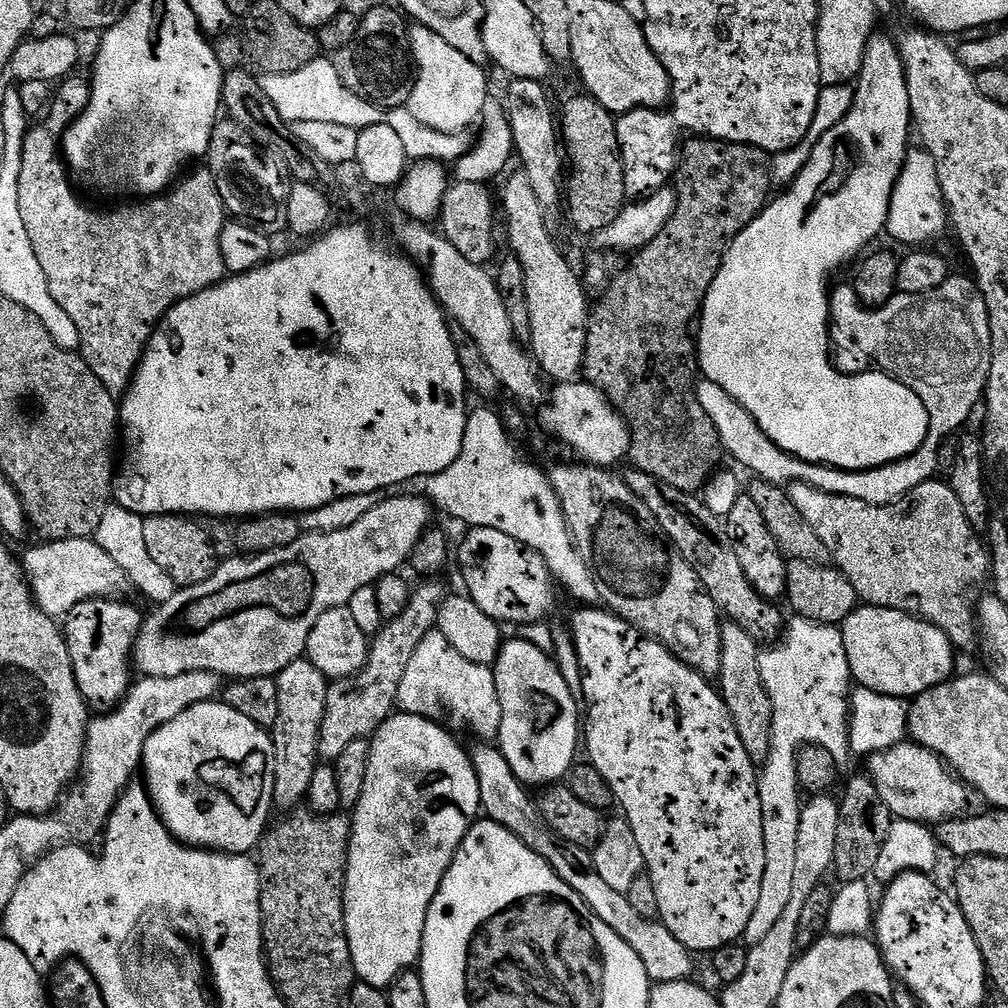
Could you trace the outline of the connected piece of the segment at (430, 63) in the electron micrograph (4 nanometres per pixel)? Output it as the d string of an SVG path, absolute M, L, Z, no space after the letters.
M413 23L408 30L408 42L418 71L414 76L412 93L407 102L408 111L418 118L422 126L443 132L468 132L479 121L482 106L490 99L488 76L481 65L476 64L462 50L454 50L450 42L438 38L434 30Z

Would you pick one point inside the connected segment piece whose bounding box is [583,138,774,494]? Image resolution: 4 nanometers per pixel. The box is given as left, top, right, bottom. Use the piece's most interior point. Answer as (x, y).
(640, 351)

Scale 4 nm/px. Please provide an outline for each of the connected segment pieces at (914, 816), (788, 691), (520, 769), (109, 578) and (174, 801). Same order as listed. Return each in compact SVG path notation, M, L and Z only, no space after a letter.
M915 742L896 744L867 757L867 775L871 776L882 802L892 812L896 820L913 820L927 826L939 826L946 820L971 813L978 796L969 788L943 760L937 752L923 748Z
M796 618L785 627L782 639L773 643L769 650L760 653L762 682L770 694L772 703L772 741L768 756L762 761L758 772L760 801L762 802L762 834L766 846L766 874L762 874L762 894L758 894L758 906L754 906L754 918L746 926L743 939L749 945L762 942L770 930L782 918L790 902L790 889L794 887L794 854L798 847L798 818L802 807L802 789L796 760L805 746L830 750L837 758L849 755L848 721L850 719L850 687L853 683L851 664L847 661L846 645L839 627L831 624L816 624L812 620Z
M521 638L505 639L494 665L498 698L502 706L502 722L498 747L510 762L510 770L518 774L536 772L540 786L556 786L567 777L577 763L576 747L582 744L582 712L576 709L577 693L568 685L568 679L560 673L560 665L551 655Z
M92 538L40 542L37 548L23 553L22 563L36 603L47 616L53 618L67 617L68 612L84 600L116 598L121 595L119 592L129 591L130 588L118 562L114 562L114 558L110 558L110 554L106 554L106 550L102 550L102 546L98 546Z
M207 700L190 706L150 734L144 747L142 780L175 840L209 852L251 853L263 840L274 813L274 746L269 729L259 728L223 702Z

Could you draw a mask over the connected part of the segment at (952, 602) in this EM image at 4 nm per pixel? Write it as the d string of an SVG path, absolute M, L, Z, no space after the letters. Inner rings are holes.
M940 478L927 480L926 483L920 484L914 491L908 493L907 496L891 506L881 506L871 504L870 502L862 502L858 498L830 494L829 492L812 488L809 484L790 484L787 485L786 491L789 498L794 502L794 506L798 506L798 514L802 514L802 518L812 527L814 534L818 534L818 538L822 538L822 542L826 542L826 550L830 550L830 554L832 555L831 563L840 569L841 574L850 582L850 586L854 586L857 597L859 597L865 605L904 611L908 615L916 616L918 619L927 620L934 626L940 627L941 630L949 636L956 650L970 647L975 640L977 643L978 612L974 607L972 591L974 591L983 580L985 582L989 579L989 553L986 551L986 544L982 539L981 533L976 532L974 526L970 526L970 518L966 518L966 510L962 510L962 502L958 502L958 494L954 494L951 483L944 481L943 484Z

